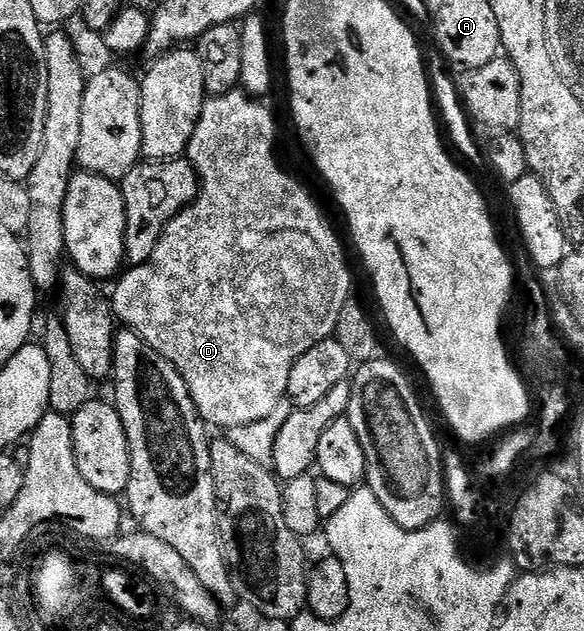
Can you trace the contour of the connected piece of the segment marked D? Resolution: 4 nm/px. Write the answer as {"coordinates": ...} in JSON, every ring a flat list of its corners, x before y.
{"coordinates":[[239,88,230,90,228,94,208,97,203,103,201,120,197,120,197,128,189,140,185,155,187,161,199,173,199,194,194,202,185,207,163,230,153,256,149,256,145,264,131,266,128,274,124,273,114,283,115,294,110,295,116,319,126,329,139,334,141,340,149,344,149,348,153,348,165,361,171,362,177,368,177,372,189,388,199,417,211,428,248,426,257,420,268,418,287,398,289,372,293,372,293,364,297,364,297,360,301,360,301,356,305,356,305,352,309,352,313,344,321,344,334,335,341,310,352,297,351,274,347,271,347,258,343,255,343,246,339,243,334,228,327,223,326,216,319,211,318,204,311,199,310,192,279,167,279,162,275,159,275,118,263,105,262,101,252,98]]}

